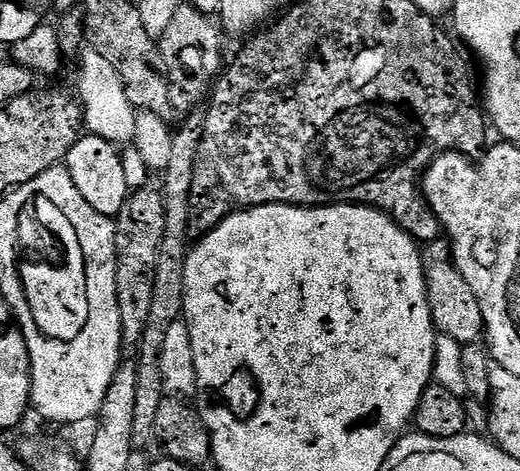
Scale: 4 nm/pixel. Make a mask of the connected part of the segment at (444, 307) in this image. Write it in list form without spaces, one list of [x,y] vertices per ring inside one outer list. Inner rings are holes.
[[[449,240],[429,242],[422,249],[422,266],[426,276],[428,307],[432,311],[435,330],[462,346],[481,342],[486,327],[484,315],[480,313],[480,303],[476,303],[476,294],[473,293],[472,287],[468,287],[468,282],[464,280],[464,275],[454,262],[454,253],[450,250]]]

